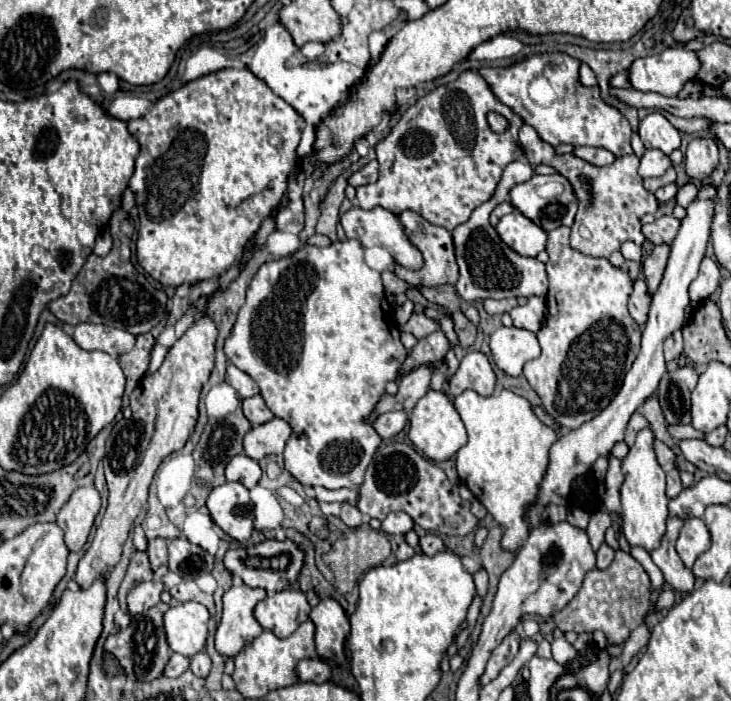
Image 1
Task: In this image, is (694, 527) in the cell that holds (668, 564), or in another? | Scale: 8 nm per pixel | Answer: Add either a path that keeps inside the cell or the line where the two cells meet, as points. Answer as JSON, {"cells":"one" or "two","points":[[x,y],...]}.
{"cells":"two","points":[[684,519],[683,527],[679,532],[675,544],[675,550],[677,551],[679,558],[683,561],[683,564],[687,568],[691,569]]}

